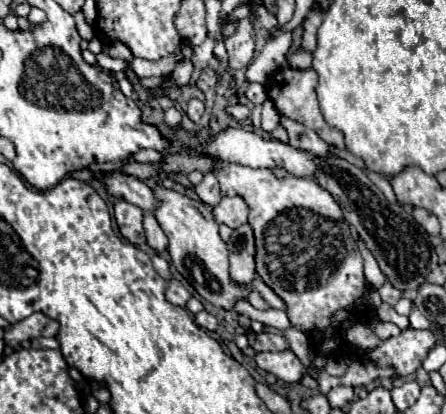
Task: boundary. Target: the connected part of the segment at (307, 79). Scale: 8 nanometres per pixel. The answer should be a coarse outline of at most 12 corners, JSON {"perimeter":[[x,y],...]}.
{"perimeter":[[280,68],[266,94],[280,116],[346,150],[344,134],[326,124],[314,68]]}

